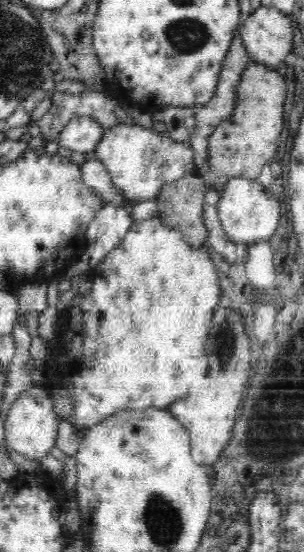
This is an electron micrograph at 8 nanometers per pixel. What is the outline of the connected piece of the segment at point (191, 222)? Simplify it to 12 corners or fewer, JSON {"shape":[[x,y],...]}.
{"shape":[[188,174],[156,197],[158,217],[203,247],[206,181]]}

